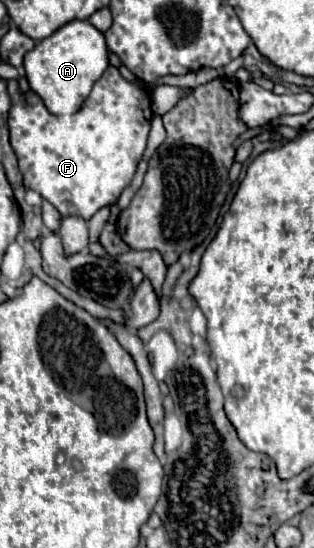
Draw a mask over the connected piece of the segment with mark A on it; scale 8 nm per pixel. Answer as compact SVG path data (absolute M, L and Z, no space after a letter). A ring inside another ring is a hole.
M72 20L64 24L24 56L24 70L30 88L42 98L44 106L58 116L74 114L82 108L94 82L104 74L108 64L110 60L104 34L88 20Z

